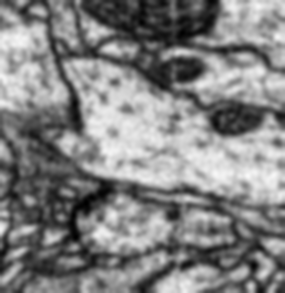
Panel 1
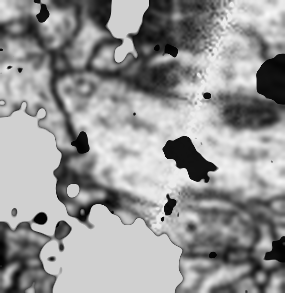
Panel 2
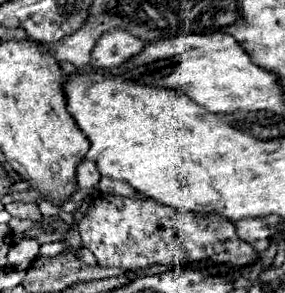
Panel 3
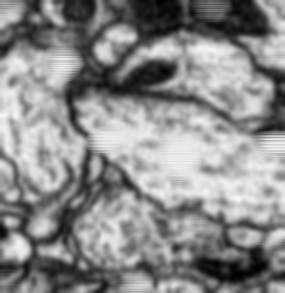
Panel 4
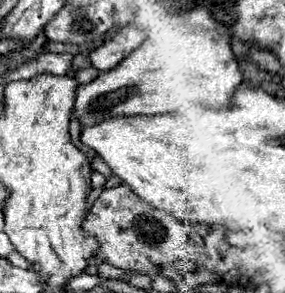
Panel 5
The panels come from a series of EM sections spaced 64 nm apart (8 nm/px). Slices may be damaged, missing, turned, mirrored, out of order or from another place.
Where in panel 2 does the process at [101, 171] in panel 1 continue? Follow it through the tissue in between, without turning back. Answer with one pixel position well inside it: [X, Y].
[156, 148]

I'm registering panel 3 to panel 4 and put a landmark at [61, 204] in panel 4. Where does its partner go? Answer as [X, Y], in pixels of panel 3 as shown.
[63, 206]

